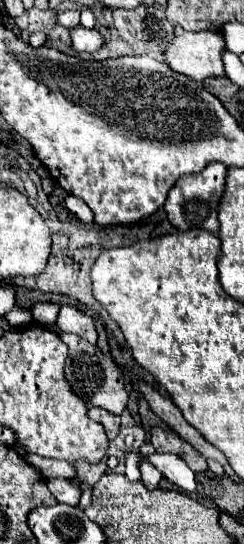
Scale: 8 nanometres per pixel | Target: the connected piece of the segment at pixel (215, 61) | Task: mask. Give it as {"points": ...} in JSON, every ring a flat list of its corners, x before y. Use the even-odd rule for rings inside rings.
{"points":[[178,26,174,40,166,48,166,62,172,70,194,80,226,76,222,62,226,50,226,40,220,32,188,32]]}

